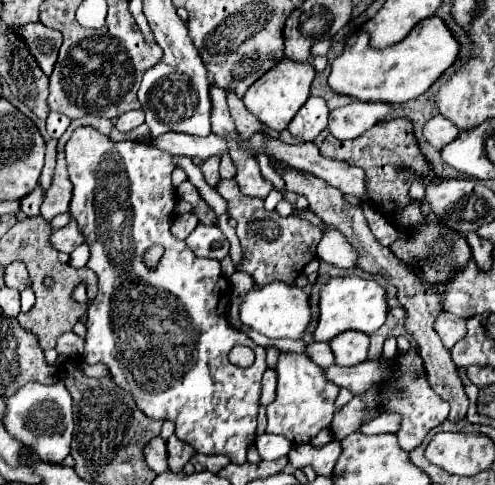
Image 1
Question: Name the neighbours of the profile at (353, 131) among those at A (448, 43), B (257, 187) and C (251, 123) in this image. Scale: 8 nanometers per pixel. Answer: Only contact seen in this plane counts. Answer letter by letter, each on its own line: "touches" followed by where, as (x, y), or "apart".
A: touches (375, 101)
B: apart
C: apart

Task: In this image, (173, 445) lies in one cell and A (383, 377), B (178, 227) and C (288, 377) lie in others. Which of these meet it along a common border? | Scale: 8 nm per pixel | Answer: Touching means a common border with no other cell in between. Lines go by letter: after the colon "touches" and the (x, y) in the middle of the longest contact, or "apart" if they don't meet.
A: apart
B: apart
C: apart

